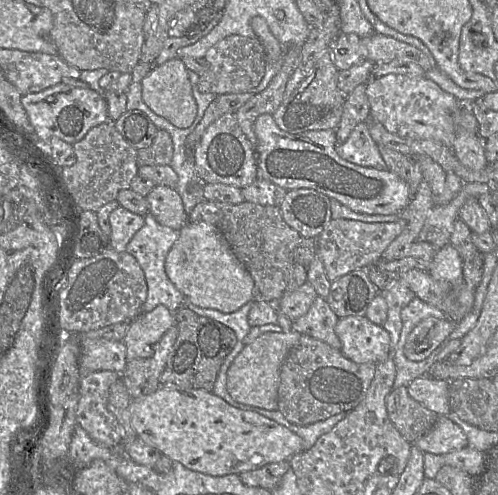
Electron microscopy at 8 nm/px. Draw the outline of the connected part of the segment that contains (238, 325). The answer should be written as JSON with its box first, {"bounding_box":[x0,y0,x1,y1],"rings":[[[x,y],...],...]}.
{"bounding_box":[184,297,253,341],"rings":[[[184,297],[184,305],[200,316],[214,319],[223,325],[230,327],[236,334],[238,341],[242,341],[250,331],[248,314],[253,301],[247,302],[240,309],[232,313],[222,313],[216,309],[201,308],[194,305],[189,299]]]}

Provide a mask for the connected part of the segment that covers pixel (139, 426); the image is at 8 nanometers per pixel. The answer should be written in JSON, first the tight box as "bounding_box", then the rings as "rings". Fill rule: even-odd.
{"bounding_box":[131,385,303,476],"rings":[[[160,385],[151,394],[131,399],[131,423],[137,436],[162,455],[179,462],[186,468],[212,476],[241,474],[267,464],[289,459],[303,451],[302,439],[288,428],[254,411],[238,409],[225,400],[203,389]]]}

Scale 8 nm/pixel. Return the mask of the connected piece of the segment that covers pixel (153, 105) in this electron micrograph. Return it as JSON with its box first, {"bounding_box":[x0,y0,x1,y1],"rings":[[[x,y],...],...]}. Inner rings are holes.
{"bounding_box":[141,57,197,128],"rings":[[[176,57],[161,65],[153,66],[142,79],[141,86],[144,103],[157,115],[178,128],[187,128],[193,123],[197,115],[197,104],[193,97],[188,69],[180,58]]]}

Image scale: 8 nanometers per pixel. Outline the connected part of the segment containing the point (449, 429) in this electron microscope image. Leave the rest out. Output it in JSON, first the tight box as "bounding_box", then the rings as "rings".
{"bounding_box":[413,416,468,455],"rings":[[[440,416],[434,427],[413,444],[424,453],[443,455],[467,447],[468,439],[459,425]]]}

